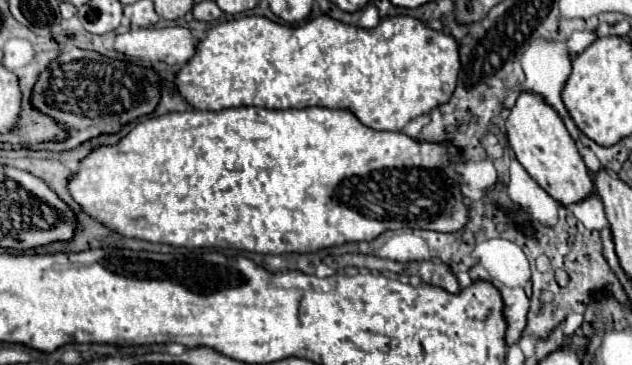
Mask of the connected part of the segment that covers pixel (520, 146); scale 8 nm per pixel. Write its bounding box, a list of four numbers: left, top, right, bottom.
[506,91,594,207]

